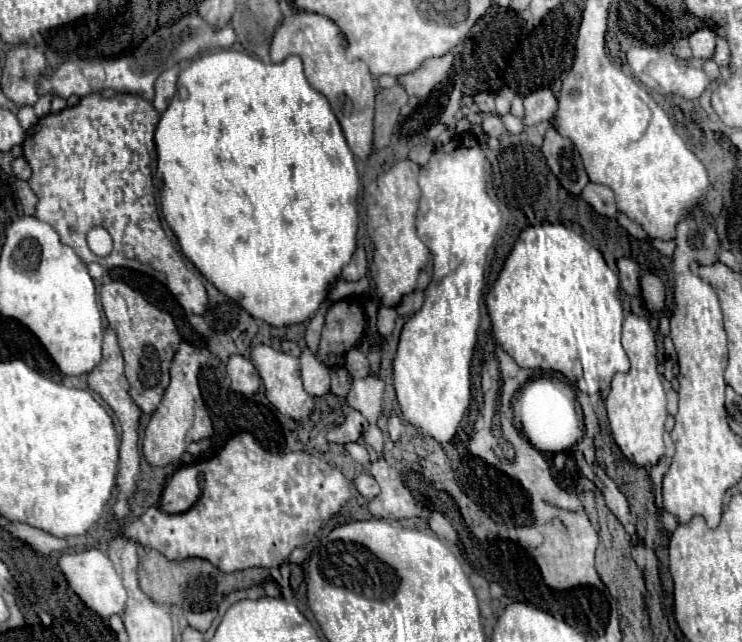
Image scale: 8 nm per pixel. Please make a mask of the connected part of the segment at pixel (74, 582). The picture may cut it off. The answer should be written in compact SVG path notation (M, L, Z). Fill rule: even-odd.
M84 548L80 552L66 552L58 560L60 570L64 572L70 588L78 594L78 598L94 612L98 612L102 618L110 618L112 614L122 614L126 606L126 590L122 586L120 576L116 574L112 560L98 548Z

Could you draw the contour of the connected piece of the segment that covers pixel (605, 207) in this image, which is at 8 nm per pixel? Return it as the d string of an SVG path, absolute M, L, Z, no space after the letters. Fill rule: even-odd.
M588 182L586 188L582 190L582 198L602 216L610 216L614 218L616 216L616 200L614 200L614 192L604 186L604 184L594 184L594 182Z

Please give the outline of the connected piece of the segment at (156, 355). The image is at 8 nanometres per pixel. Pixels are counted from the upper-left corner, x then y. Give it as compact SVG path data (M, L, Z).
M120 280L104 284L100 288L100 298L104 314L108 318L108 326L116 332L118 344L122 348L126 378L130 382L130 396L142 412L152 414L160 404L162 394L170 382L170 362L182 340L176 330L176 324L168 312L156 308L140 292L132 290L128 284Z

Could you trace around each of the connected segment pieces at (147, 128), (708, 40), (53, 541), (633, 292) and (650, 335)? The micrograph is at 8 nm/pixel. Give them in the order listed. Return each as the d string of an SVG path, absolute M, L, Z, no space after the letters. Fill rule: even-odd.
M90 94L84 96L74 108L64 108L58 114L48 114L40 118L36 126L28 130L22 144L24 158L32 168L32 178L28 180L28 184L38 196L34 216L50 224L60 234L60 240L72 246L86 264L98 262L107 269L125 267L142 271L170 288L170 292L176 296L186 312L202 316L208 310L208 296L202 278L187 266L168 240L160 224L160 214L154 198L150 160L154 152L154 130L158 120L160 114L154 110L152 102L142 100L142 96L134 94L118 94L110 100L98 94ZM94 226L104 226L112 236L113 250L105 259L92 254L86 244L86 234Z
M708 28L696 30L690 36L690 46L692 46L694 58L698 58L698 60L712 58L712 54L714 54L714 40L716 40L716 34L712 30L708 30Z
M10 524L8 530L10 530L16 538L24 540L26 544L30 544L30 546L32 546L36 552L40 552L40 554L50 554L52 550L64 550L64 548L68 548L66 540L56 538L56 536L50 536L50 534L46 534L44 530L32 528L32 526L28 526L28 524Z
M620 258L616 260L618 264L618 274L620 274L620 288L632 298L640 294L640 286L638 286L638 278L640 278L640 268L642 264L638 264L632 258Z
M626 312L624 324L622 324L622 346L630 358L630 370L626 374L614 374L610 394L606 398L606 410L608 420L612 428L612 436L622 450L622 454L638 464L656 464L664 456L664 422L668 418L666 410L666 394L662 388L660 374L656 370L656 338L654 330L650 328L648 320Z

